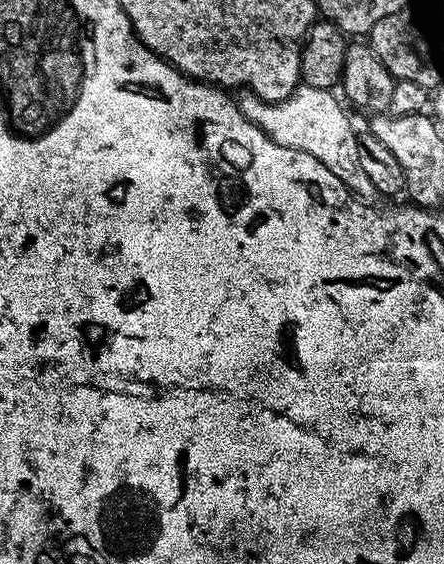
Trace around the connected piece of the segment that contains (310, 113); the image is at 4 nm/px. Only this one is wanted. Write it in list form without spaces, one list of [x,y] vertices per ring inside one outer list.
[[[299,84],[292,95],[282,101],[262,101],[247,88],[237,92],[235,101],[241,114],[258,125],[274,142],[312,155],[328,167],[353,196],[365,204],[373,204],[378,194],[369,182],[368,175],[361,169],[357,132],[354,133],[349,117],[334,95],[328,89]]]

